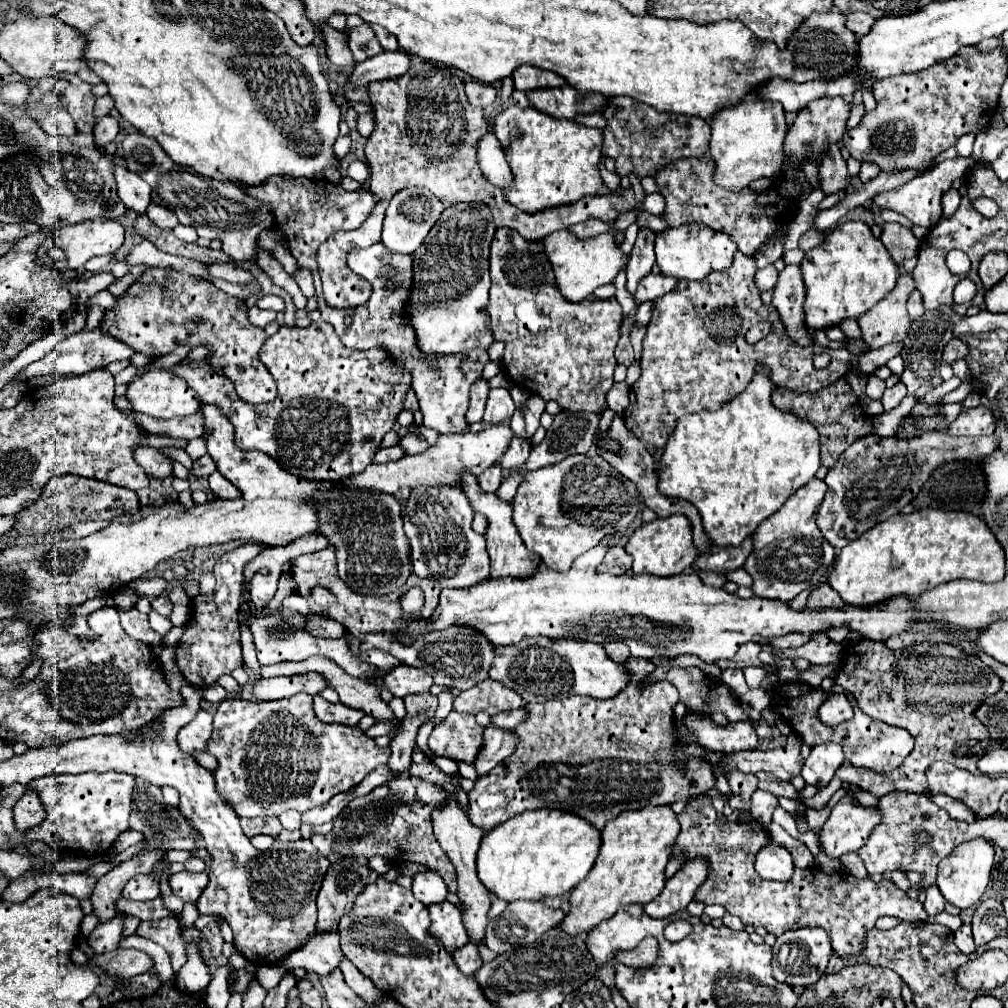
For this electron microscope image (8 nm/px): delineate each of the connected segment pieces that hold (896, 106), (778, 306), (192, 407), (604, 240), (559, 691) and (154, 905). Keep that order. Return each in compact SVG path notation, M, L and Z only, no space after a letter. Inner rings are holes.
M961 46L953 58L945 62L937 62L937 66L929 66L929 70L921 70L921 74L899 74L897 78L883 78L873 84L873 96L877 100L875 110L867 112L859 126L851 128L843 136L843 144L849 154L859 162L873 162L885 172L903 172L903 170L919 170L925 172L933 166L935 158L947 148L955 146L963 134L981 132L989 126L997 106L999 92L1007 78L1007 62L1001 48L983 54L973 46Z
M785 266L779 274L775 294L773 294L773 308L779 312L779 318L793 342L799 346L815 344L805 330L805 314L803 314L803 298L805 286L801 278L799 266Z
M151 370L127 388L127 398L137 412L153 418L179 418L199 410L199 398L187 382L167 370Z
M631 210L627 214L621 214L613 228L601 236L589 238L589 240L579 240L575 238L569 230L561 230L561 232L553 232L549 236L543 238L543 246L545 246L545 256L549 258L551 266L553 266L553 274L555 274L555 282L557 282L557 290L561 292L563 298L567 298L567 302L581 302L585 300L589 294L593 294L593 290L601 284L609 284L615 280L615 276L619 274L619 270L625 268L629 256L621 252L621 248L615 244L613 234L615 230L624 233L627 226L631 226L635 222L637 212Z
M525 638L519 644L495 648L489 678L515 690L525 702L563 700L569 696L591 696L597 700L615 698L631 680L621 664L613 662L601 644L585 644L577 640Z
M119 898L117 908L119 908L119 912L137 916L141 920L161 920L161 918L167 918L167 916L175 916L177 920L181 920L181 914L165 908L163 902L131 902L131 900Z

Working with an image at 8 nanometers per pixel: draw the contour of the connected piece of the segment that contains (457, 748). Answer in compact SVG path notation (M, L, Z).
M453 710L441 726L433 728L433 732L429 736L429 750L435 756L447 756L451 760L473 764L479 750L481 750L481 742L483 742L483 726L479 726L475 722L475 716L473 714L461 714L461 712Z

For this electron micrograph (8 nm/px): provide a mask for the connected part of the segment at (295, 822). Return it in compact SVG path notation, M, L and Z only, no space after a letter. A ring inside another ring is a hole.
M288 810L278 818L285 830L299 830L299 826L301 826L301 814L299 812Z

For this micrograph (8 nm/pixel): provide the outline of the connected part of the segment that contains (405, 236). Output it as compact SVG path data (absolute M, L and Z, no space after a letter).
M425 188L401 190L399 194L395 194L391 198L391 202L387 206L385 220L383 220L381 244L385 244L389 248L389 252L413 254L421 246L421 242L425 240L429 230L433 228L433 224L441 216L441 212L443 212L443 204L437 202L437 198L429 190L425 190Z

